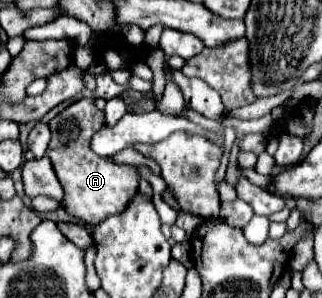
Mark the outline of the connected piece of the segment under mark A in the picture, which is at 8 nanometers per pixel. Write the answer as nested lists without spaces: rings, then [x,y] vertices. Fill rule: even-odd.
[[[80,98],[50,120],[52,142],[46,152],[66,192],[62,206],[72,216],[90,224],[100,224],[112,214],[122,214],[128,208],[128,202],[136,196],[140,182],[134,166],[116,166],[108,158],[92,154],[88,138],[94,134],[92,128],[102,128],[102,124],[104,112],[94,108],[94,98]]]

